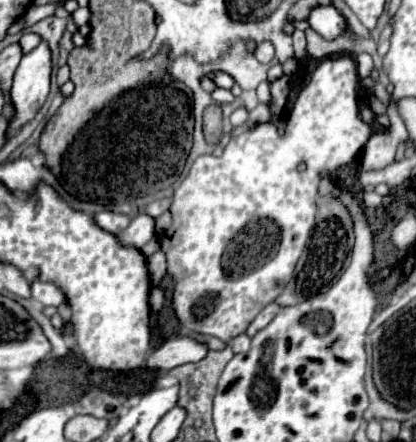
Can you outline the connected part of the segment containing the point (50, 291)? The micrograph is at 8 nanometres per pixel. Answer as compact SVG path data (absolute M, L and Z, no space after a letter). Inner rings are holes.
M33 281L31 295L35 301L39 301L45 307L59 307L65 301L65 295L59 287L51 283L41 283L41 281Z

